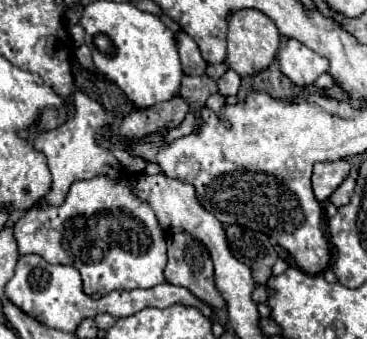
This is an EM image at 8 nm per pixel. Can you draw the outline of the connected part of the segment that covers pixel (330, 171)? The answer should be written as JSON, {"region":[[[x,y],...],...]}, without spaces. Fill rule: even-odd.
{"region":[[[345,160],[315,164],[311,176],[315,198],[319,202],[325,202],[337,190],[337,186],[347,178],[347,174],[349,174],[349,164],[345,164]]]}

